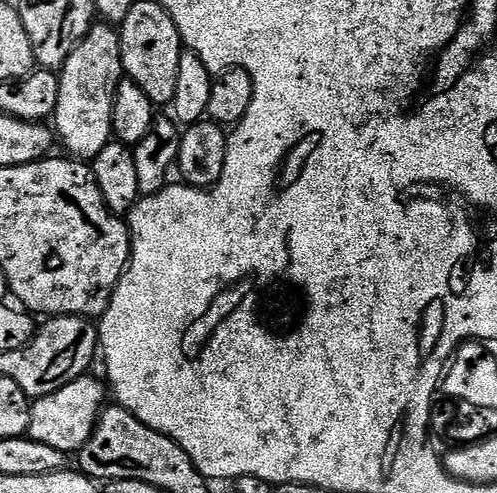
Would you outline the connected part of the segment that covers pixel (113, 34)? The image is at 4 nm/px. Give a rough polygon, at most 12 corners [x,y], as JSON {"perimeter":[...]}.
{"perimeter":[[92,25],[58,71],[53,130],[75,160],[112,141],[119,31]]}

